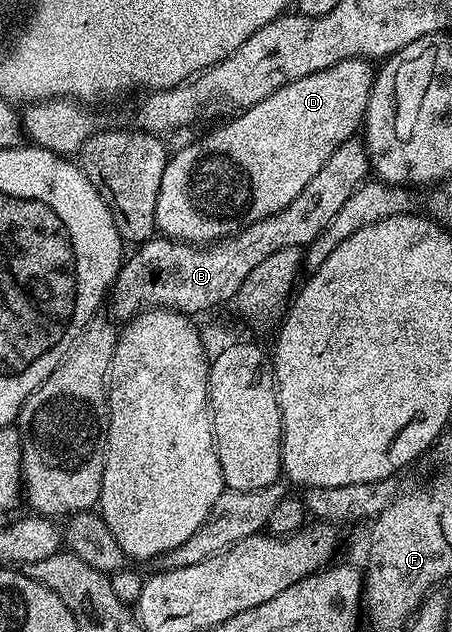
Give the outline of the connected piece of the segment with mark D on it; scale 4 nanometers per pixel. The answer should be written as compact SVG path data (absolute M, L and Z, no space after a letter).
M354 57L348 61L337 63L325 71L310 73L305 79L297 79L293 83L281 86L277 91L273 91L273 95L261 99L261 103L251 105L242 110L238 114L240 117L235 117L232 121L227 121L224 125L217 126L212 133L207 133L204 137L199 137L196 141L189 142L184 149L179 149L176 153L174 150L167 158L165 175L161 175L161 191L157 191L156 230L162 236L170 237L172 241L182 241L196 247L206 247L214 242L222 241L224 237L234 237L236 233L240 233L245 227L249 227L269 215L279 213L285 207L289 207L289 203L293 203L293 199L297 199L297 195L301 195L301 191L305 191L305 183L309 183L309 179L313 179L313 175L317 175L317 171L321 171L321 167L325 167L325 163L333 155L333 151L337 151L337 147L341 143L352 140L356 136L355 128L358 125L360 128L364 124L369 95L375 82L376 72L376 66L370 60Z

